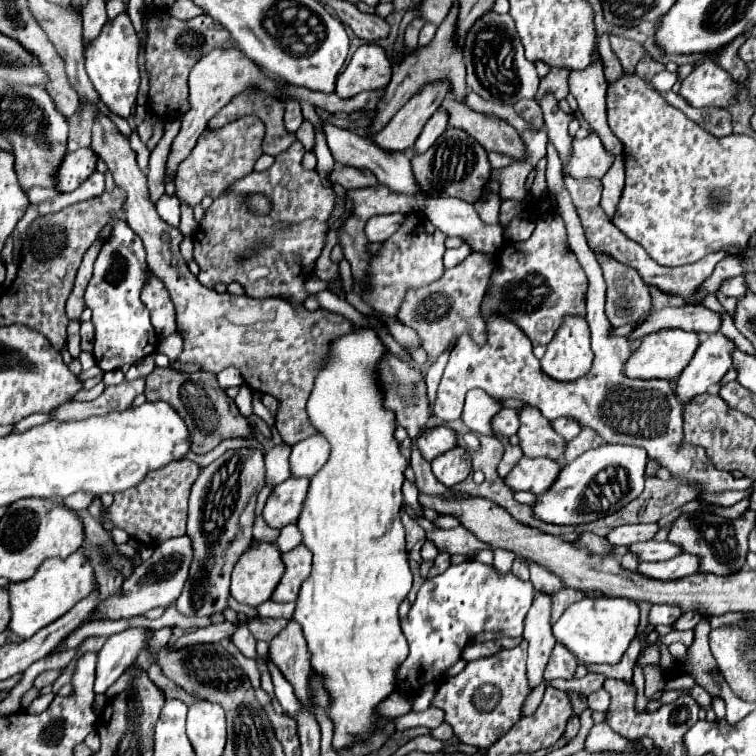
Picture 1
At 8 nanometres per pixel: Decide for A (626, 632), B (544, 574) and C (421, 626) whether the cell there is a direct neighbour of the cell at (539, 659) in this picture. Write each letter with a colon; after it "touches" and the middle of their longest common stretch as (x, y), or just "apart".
A: touches (553, 634)
B: touches (543, 594)
C: touches (526, 614)

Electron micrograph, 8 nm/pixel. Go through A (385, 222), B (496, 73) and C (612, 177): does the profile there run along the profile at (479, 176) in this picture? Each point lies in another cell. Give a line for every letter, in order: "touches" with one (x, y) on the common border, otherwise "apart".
A: apart
B: apart
C: apart

